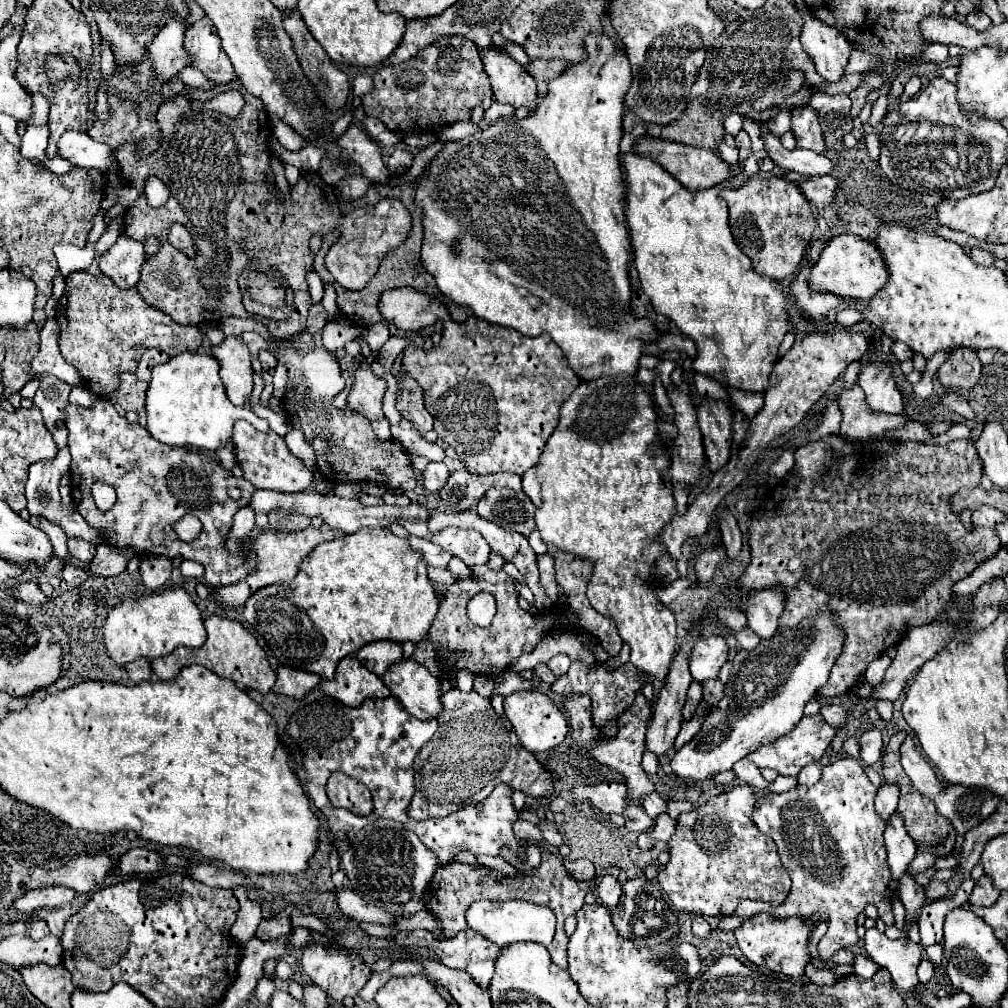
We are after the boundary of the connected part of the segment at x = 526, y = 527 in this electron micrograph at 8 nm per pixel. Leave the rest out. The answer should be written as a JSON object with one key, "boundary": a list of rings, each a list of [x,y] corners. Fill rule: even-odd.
{"boundary":[[[491,488],[477,504],[477,514],[481,518],[491,520],[505,530],[519,532],[523,536],[529,536],[535,530],[533,512],[533,502],[525,498],[523,492],[515,492],[509,488]]]}

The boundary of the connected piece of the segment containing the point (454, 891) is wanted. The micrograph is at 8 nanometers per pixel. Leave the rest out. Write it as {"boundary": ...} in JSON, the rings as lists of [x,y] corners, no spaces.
{"boundary":[[[547,850],[541,852],[541,866],[537,868],[537,872],[533,876],[503,876],[499,872],[485,872],[485,870],[475,870],[467,864],[459,862],[449,862],[440,866],[433,876],[433,880],[429,882],[425,894],[423,894],[423,902],[427,906],[427,910],[441,922],[443,934],[445,938],[453,938],[457,932],[467,928],[467,920],[465,920],[465,910],[475,902],[475,900],[513,900],[513,898],[521,898],[527,902],[535,902],[535,904],[545,904],[549,906],[555,916],[557,916],[557,938],[553,938],[551,946],[547,948],[553,962],[561,968],[567,970],[567,934],[563,930],[563,920],[567,916],[573,916],[581,906],[583,906],[583,898],[589,892],[591,882],[579,882],[571,876],[567,876],[565,866],[561,862],[561,856],[553,856]]]}

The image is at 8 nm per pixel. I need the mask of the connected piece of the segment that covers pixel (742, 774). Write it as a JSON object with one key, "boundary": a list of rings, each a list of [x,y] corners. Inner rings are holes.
{"boundary":[[[741,758],[741,760],[733,766],[733,772],[739,776],[741,782],[745,782],[745,784],[749,784],[749,786],[767,788],[767,780],[763,780],[761,770],[759,770],[749,758]]]}

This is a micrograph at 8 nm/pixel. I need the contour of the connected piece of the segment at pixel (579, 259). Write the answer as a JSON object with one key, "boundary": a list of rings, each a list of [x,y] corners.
{"boundary":[[[607,34],[585,38],[589,58],[567,68],[559,78],[549,84],[549,94],[539,100],[537,110],[523,118],[511,122],[511,118],[499,118],[489,128],[475,132],[457,142],[445,142],[443,148],[431,158],[425,168],[425,176],[421,176],[415,202],[423,210],[423,246],[419,264],[425,272],[435,278],[437,288],[443,296],[451,298],[459,306],[467,306],[481,320],[513,328],[525,336],[549,334],[553,342],[563,350],[569,366],[575,374],[585,380],[597,380],[605,374],[637,374],[639,358],[645,354],[645,346],[655,342],[659,336],[657,326],[649,318],[637,318],[631,306],[631,282],[629,282],[629,260],[631,260],[631,244],[627,232],[627,218],[623,208],[623,192],[625,184],[619,170],[619,142],[621,142],[621,122],[623,122],[623,98],[631,84],[631,68],[625,54],[617,52],[617,46]]]}

